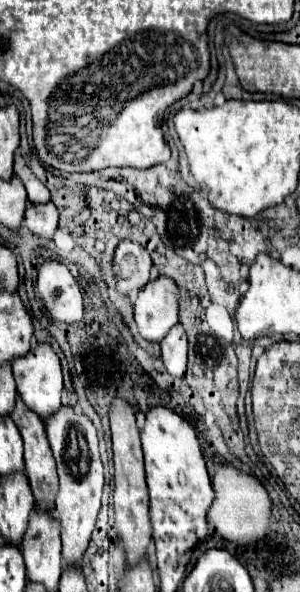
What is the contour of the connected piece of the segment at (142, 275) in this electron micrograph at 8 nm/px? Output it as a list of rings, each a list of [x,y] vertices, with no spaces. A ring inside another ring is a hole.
[[[122,241],[114,253],[114,277],[116,277],[116,291],[122,297],[136,299],[140,289],[150,281],[152,259],[148,251],[132,241]]]

